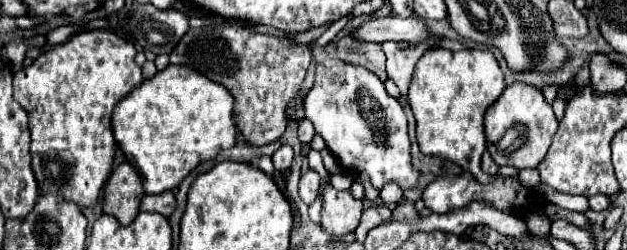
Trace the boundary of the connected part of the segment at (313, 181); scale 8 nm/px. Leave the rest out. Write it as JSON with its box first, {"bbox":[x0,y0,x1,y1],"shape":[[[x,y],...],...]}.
{"bbox":[299,168,321,204],"shape":[[[311,168],[301,176],[301,180],[299,180],[299,194],[301,194],[301,198],[303,198],[305,204],[311,204],[317,198],[319,184],[321,184],[321,178]]]}

